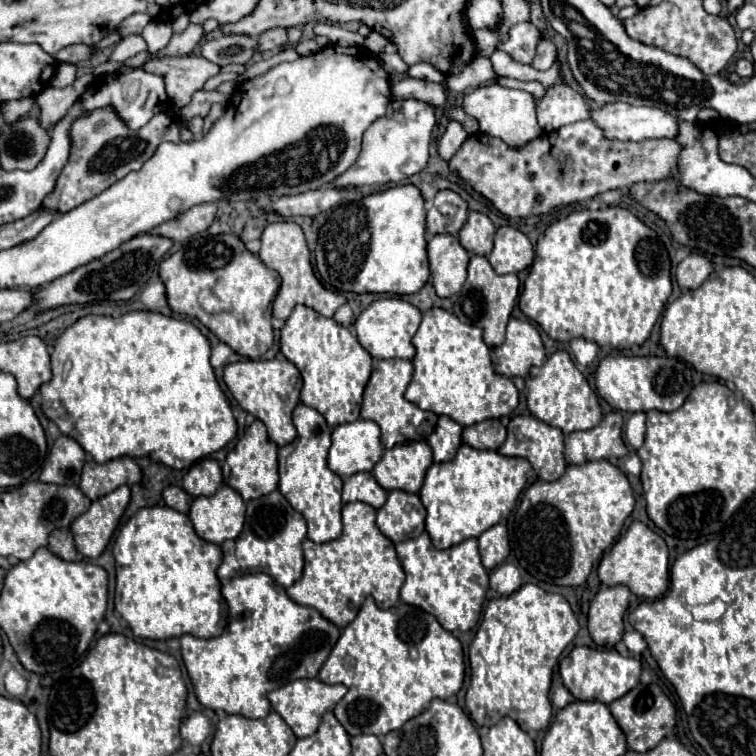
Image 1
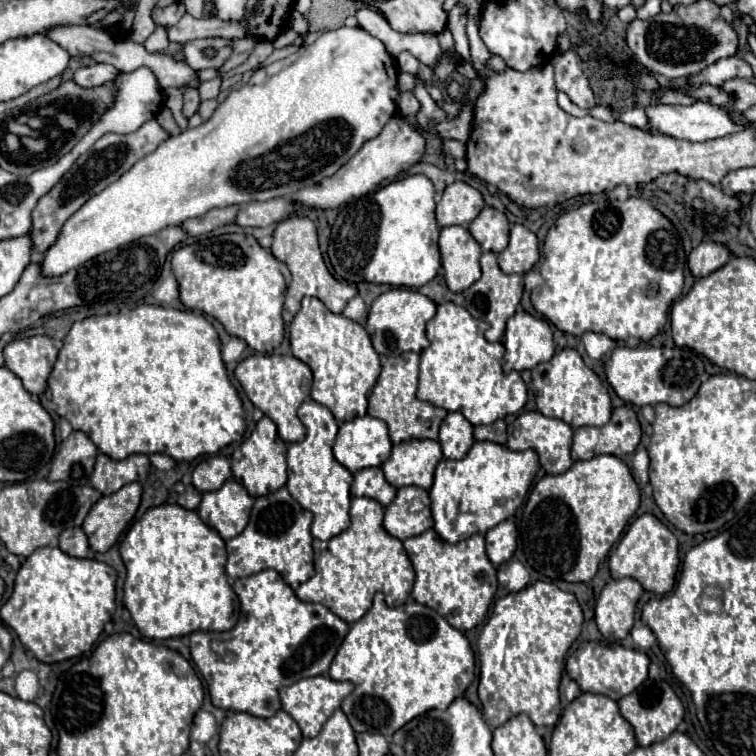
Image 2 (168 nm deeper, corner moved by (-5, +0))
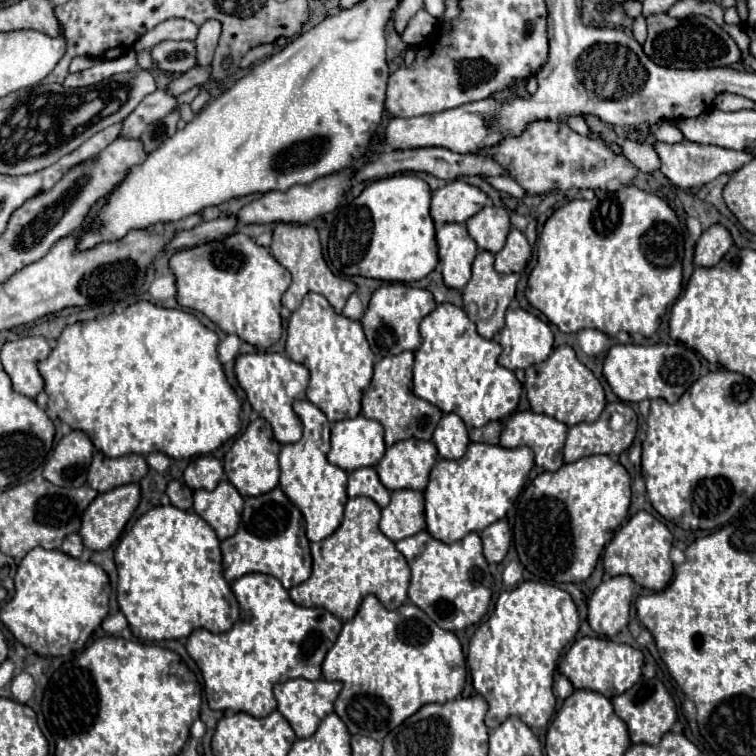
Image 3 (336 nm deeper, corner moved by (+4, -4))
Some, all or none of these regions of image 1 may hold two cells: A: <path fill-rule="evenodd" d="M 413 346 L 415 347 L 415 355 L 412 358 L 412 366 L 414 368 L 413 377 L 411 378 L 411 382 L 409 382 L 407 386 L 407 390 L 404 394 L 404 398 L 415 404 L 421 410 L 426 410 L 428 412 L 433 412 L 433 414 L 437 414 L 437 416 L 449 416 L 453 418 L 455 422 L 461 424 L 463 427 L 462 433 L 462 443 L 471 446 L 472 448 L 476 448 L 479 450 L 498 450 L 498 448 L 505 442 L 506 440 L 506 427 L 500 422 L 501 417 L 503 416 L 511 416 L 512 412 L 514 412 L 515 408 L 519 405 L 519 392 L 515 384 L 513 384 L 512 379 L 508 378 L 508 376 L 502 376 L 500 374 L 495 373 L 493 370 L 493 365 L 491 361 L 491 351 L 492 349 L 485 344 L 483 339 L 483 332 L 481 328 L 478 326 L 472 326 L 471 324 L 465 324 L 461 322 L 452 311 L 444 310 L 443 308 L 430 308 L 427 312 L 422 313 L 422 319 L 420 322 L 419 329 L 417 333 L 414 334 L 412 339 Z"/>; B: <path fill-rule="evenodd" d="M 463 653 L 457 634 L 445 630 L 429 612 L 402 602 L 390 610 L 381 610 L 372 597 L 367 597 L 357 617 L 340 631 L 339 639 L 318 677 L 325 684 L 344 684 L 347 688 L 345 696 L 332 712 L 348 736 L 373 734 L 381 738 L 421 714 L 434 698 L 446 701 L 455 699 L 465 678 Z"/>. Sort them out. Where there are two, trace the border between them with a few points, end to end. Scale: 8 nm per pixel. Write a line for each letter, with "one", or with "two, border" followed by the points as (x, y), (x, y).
A: two, border (499, 419), (487, 418), (463, 427)
B: one

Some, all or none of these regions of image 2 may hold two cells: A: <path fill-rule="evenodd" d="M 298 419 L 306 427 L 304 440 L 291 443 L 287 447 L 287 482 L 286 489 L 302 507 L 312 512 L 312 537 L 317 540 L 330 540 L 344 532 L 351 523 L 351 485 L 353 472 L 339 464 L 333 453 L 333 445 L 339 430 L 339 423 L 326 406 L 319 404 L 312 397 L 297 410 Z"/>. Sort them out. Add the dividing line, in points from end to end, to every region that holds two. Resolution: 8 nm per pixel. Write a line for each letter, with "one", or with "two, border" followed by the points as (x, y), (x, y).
A: one

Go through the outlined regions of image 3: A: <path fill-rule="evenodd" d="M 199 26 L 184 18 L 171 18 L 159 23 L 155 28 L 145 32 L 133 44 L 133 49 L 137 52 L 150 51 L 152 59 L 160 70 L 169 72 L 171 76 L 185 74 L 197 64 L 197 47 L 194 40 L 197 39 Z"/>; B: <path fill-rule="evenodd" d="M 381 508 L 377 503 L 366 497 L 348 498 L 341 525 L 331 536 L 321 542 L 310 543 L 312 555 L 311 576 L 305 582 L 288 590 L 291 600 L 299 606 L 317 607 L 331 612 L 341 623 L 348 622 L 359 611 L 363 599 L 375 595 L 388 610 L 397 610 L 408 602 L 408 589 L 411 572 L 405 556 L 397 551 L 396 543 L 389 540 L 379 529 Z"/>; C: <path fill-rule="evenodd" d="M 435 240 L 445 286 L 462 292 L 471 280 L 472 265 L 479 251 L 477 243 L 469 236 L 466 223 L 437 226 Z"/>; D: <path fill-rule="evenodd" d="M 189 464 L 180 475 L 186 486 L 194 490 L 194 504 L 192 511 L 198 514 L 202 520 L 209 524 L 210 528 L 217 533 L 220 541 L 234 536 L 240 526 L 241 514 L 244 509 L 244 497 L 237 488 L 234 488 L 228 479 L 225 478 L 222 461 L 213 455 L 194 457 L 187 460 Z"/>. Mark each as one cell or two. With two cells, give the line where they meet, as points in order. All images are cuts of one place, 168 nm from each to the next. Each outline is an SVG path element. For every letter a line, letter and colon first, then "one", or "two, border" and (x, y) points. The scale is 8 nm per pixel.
A: two, border (193, 41), (188, 39), (160, 41), (150, 51)
B: one
C: one
D: two, border (224, 478), (212, 489), (199, 488), (194, 491)

